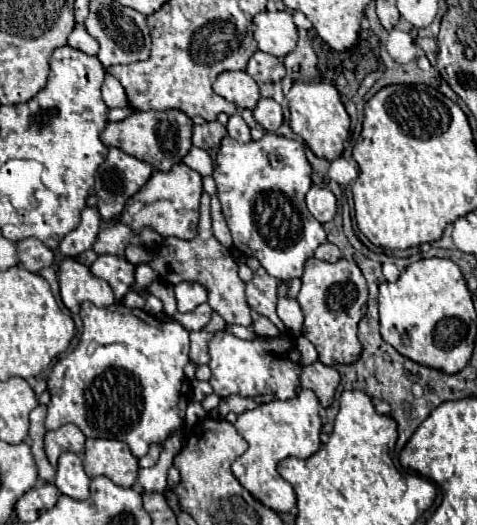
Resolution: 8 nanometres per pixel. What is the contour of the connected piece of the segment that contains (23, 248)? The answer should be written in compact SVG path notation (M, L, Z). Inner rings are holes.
M37 238L19 240L17 254L19 254L19 266L23 266L29 272L39 272L41 268L53 264L53 252Z

